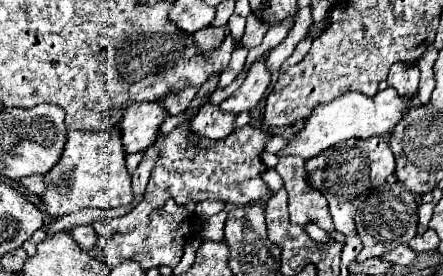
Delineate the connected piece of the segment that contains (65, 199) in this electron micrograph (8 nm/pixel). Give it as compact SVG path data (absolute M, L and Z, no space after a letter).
M111 128L105 132L67 132L63 156L53 166L53 170L45 174L45 180L47 192L41 198L45 202L47 212L55 218L81 208L117 208L131 204L131 176L125 168L121 130Z

